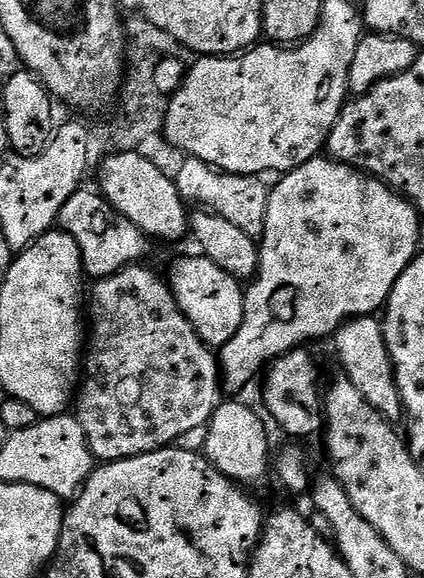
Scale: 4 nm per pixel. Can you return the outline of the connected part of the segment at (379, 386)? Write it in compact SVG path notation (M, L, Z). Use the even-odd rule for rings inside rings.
M375 316L353 317L350 321L345 321L334 334L336 341L336 357L340 360L340 365L344 368L343 376L354 387L358 387L362 399L374 407L384 416L385 421L396 423L396 420L405 416L402 395L398 391L396 373L392 369L390 351L386 347L383 324Z

